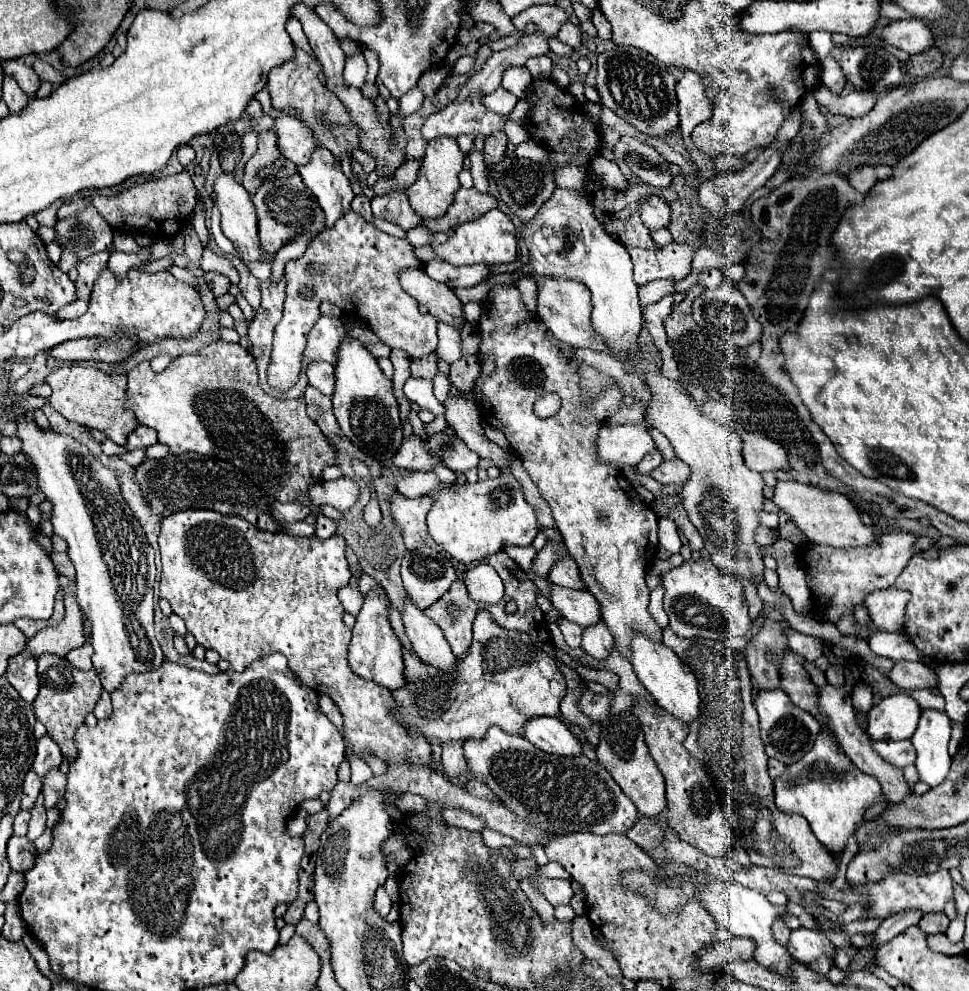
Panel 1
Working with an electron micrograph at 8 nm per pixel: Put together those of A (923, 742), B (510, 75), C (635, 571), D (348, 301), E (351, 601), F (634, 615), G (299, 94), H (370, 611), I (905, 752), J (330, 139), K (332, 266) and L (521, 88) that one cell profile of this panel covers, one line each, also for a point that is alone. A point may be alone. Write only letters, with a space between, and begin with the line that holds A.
A
B L
C F
D K
E
G J
H
I

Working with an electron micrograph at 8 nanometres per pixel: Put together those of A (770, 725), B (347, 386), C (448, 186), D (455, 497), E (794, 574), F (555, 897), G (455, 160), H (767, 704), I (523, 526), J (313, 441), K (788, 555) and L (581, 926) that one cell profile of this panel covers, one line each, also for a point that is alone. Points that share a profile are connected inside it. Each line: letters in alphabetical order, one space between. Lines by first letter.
A H
B
C G
D I
E K
F
J
L

